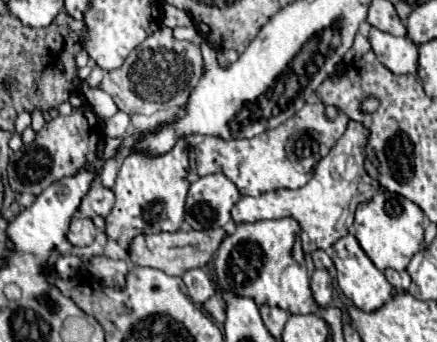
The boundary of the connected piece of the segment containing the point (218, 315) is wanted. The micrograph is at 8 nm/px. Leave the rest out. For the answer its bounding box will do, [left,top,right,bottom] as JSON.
[204,293,226,325]

